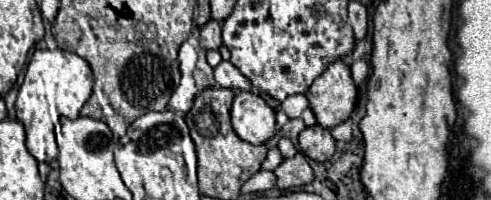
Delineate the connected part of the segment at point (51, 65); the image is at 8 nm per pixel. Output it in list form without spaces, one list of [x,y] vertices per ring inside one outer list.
[[[37,49],[27,65],[23,85],[17,95],[17,119],[25,125],[27,131],[27,149],[39,163],[49,163],[57,159],[58,147],[49,117],[50,110],[58,110],[60,116],[67,119],[79,117],[81,107],[89,99],[93,89],[93,75],[89,63],[73,51],[65,49]]]

